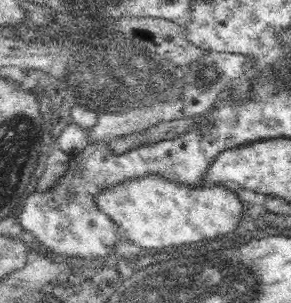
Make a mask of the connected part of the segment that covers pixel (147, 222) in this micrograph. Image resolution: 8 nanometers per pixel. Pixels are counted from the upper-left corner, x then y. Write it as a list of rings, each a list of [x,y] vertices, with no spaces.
[[[158,175],[134,178],[113,188],[100,190],[96,203],[120,230],[126,231],[129,245],[144,249],[176,247],[214,239],[220,233],[236,233],[243,215],[243,202],[237,188],[226,184],[198,186],[179,184]]]

